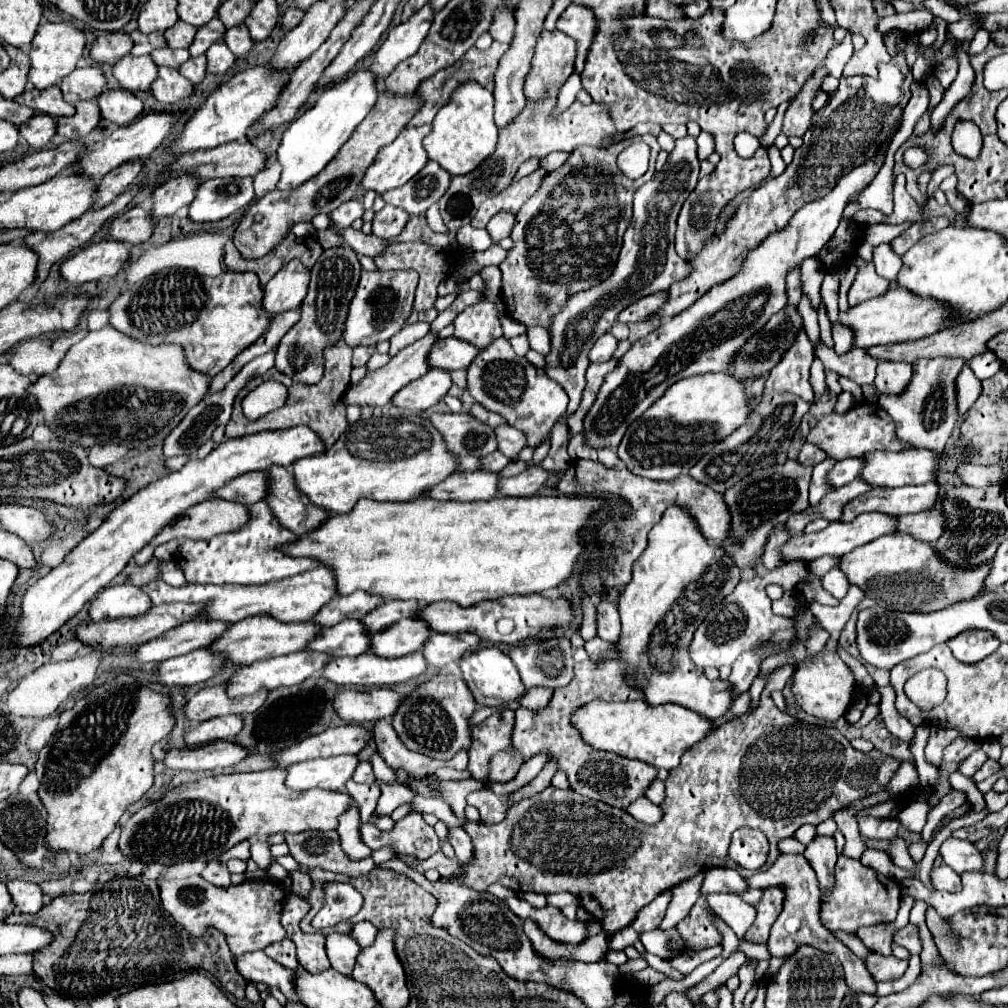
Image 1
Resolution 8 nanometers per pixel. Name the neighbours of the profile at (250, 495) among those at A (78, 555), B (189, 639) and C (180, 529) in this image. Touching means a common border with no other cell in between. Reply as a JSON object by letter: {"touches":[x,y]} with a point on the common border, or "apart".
{"A":{"touches":[236,477]},"B":"apart","C":{"touches":[230,500]}}

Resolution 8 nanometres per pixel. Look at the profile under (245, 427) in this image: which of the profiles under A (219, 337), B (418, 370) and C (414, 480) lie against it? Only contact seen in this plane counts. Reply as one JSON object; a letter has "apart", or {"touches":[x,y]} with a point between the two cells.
{"A":"apart","B":{"touches":[344,393]},"C":{"touches":[338,437]}}

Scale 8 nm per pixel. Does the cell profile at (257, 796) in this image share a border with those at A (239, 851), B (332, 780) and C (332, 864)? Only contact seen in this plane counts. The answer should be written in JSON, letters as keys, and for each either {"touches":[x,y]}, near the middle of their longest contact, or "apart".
{"A":{"touches":[233,846]},"B":{"touches":[309,788]},"C":{"touches":[310,829]}}

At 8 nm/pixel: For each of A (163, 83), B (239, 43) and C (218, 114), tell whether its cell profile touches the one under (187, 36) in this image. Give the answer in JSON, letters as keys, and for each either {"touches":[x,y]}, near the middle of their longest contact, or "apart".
{"A":"apart","B":"apart","C":"apart"}

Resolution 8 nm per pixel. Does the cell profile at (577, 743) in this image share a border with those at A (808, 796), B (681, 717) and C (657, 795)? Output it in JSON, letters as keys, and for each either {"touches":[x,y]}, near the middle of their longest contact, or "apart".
{"A":{"touches":[597,799]},"B":{"touches":[604,749]},"C":{"touches":[648,787]}}

